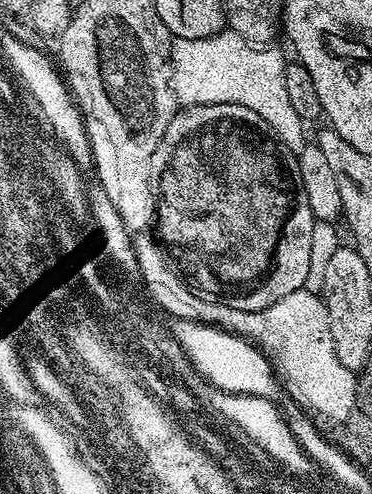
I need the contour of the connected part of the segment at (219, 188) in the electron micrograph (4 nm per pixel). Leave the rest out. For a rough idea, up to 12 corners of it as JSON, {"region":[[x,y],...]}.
{"region":[[190,105],[150,159],[154,229],[196,297],[304,288],[317,220],[250,107]]}

